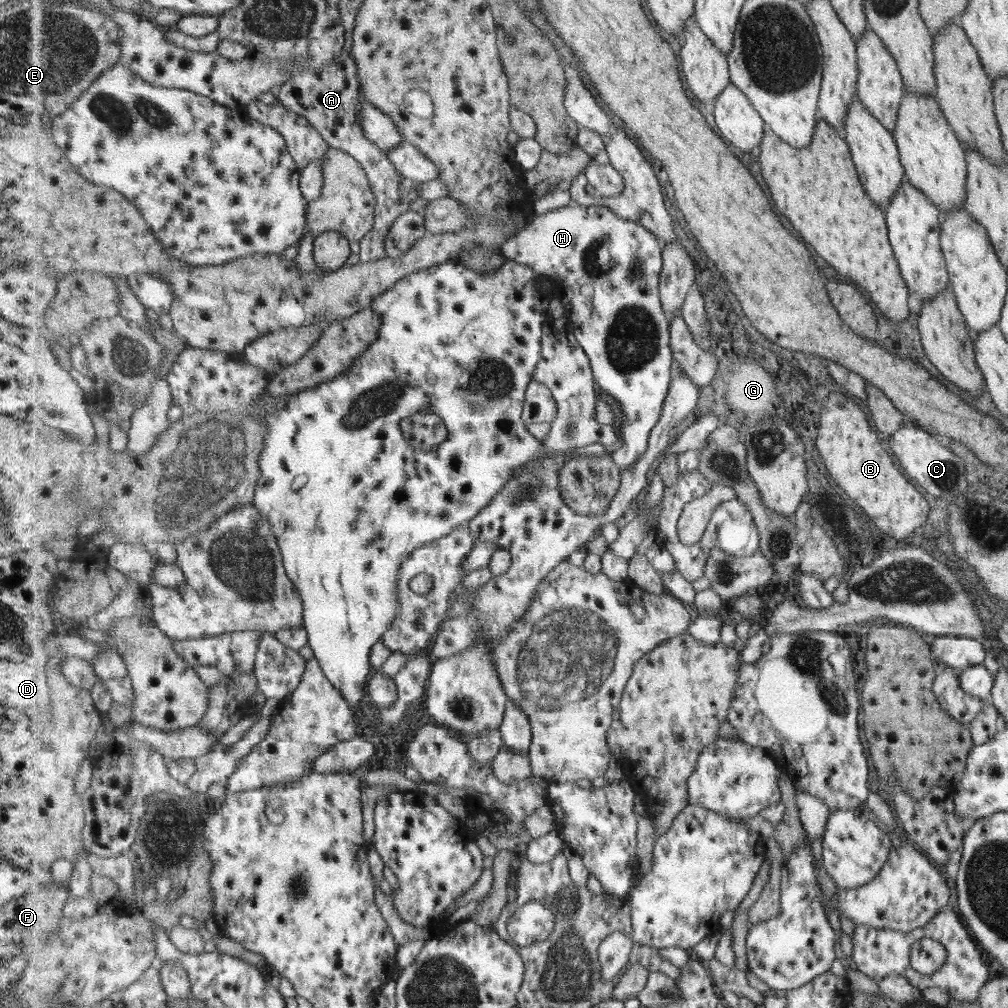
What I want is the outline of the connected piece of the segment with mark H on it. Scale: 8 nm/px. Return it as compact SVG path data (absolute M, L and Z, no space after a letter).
M570 203L535 216L501 248L506 258L527 264L548 279L554 285L555 295L566 305L567 318L572 321L575 336L590 357L599 391L611 396L621 408L621 422L616 428L623 445L613 452L613 457L619 467L627 469L647 450L649 432L661 418L663 404L670 392L669 382L674 375L671 321L659 296L664 267L663 244L643 224L625 220L607 206Z

